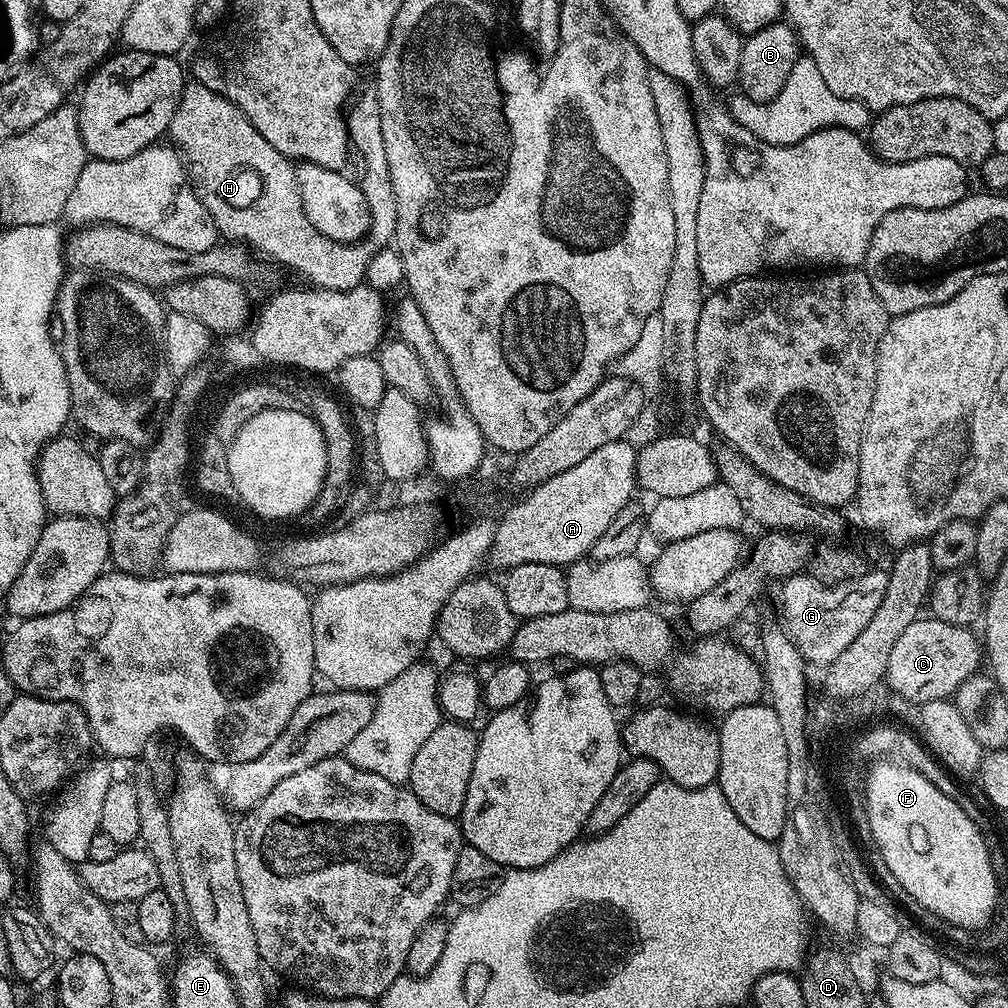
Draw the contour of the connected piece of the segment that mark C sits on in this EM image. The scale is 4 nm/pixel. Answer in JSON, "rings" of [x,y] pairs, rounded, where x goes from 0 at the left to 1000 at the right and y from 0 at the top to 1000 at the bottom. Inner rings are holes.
{"rings":[[[910,613],[906,619],[899,621],[899,625],[895,625],[895,629],[887,641],[887,646],[883,648],[883,657],[879,657],[879,669],[877,670],[877,675],[884,684],[884,689],[899,692],[906,700],[947,691],[954,677],[958,677],[973,666],[976,653],[975,644],[970,638],[969,628],[967,631],[963,622],[943,620],[941,617],[926,613],[917,614]]]}

